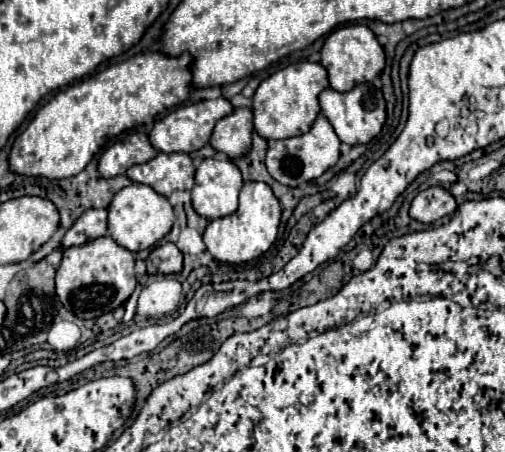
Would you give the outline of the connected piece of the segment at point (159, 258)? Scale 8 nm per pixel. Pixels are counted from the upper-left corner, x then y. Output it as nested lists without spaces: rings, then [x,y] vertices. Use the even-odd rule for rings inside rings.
[[[166,242],[148,254],[146,264],[148,274],[176,274],[182,270],[182,252],[176,248],[176,244]]]

